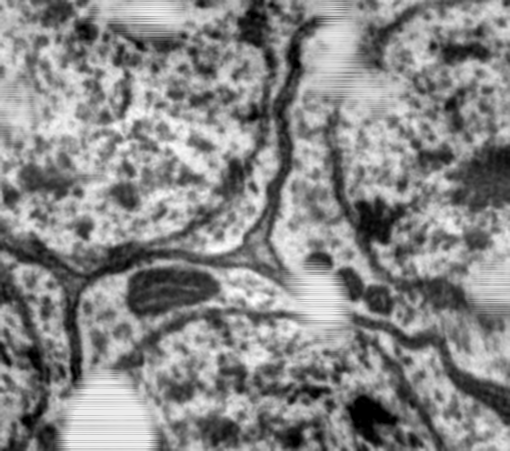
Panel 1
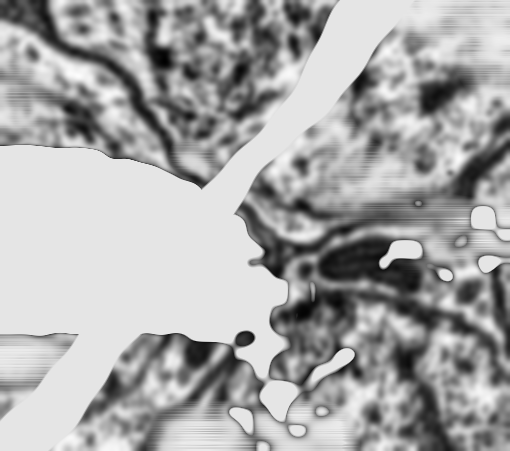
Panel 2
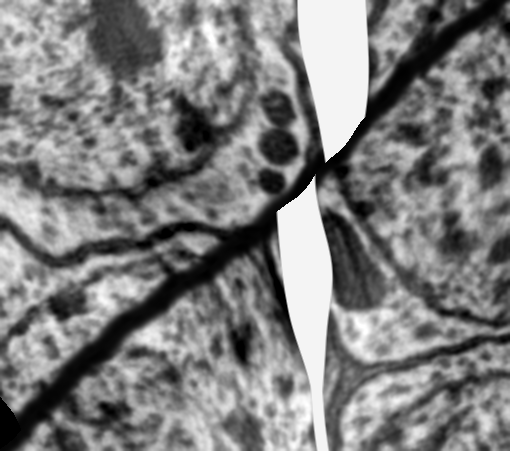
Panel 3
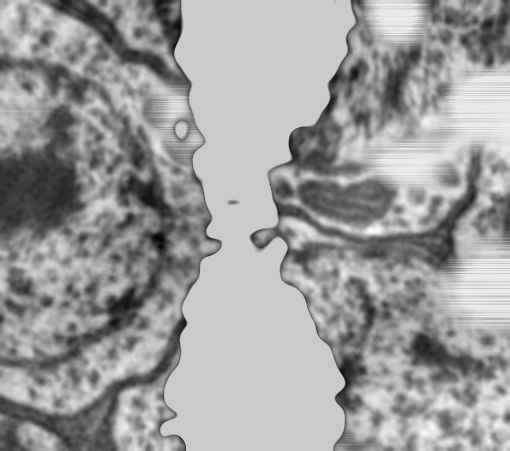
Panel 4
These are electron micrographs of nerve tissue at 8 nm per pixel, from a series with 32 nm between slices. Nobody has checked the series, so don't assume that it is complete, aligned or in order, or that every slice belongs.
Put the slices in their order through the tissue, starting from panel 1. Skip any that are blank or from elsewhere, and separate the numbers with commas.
1, 3, 2, 4

